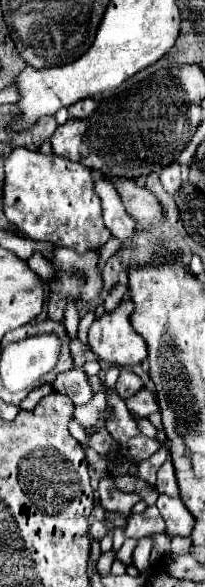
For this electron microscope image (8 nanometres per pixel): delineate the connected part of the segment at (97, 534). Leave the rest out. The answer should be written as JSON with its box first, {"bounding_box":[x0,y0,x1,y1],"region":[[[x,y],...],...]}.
{"bounding_box":[89,520,107,540],"region":[[[95,520],[95,522],[91,522],[91,526],[89,526],[89,536],[93,538],[93,540],[101,540],[105,534],[107,534],[107,522],[105,520]]]}

